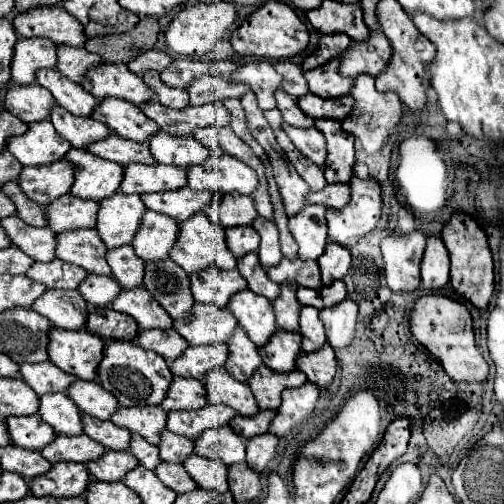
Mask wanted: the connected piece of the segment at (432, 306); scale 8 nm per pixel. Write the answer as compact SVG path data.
M439 293L423 295L415 301L411 315L409 315L409 325L413 337L445 367L445 371L451 375L453 381L485 381L489 375L489 365L483 359L483 355L477 351L475 345L475 335L473 335L473 319L469 309Z

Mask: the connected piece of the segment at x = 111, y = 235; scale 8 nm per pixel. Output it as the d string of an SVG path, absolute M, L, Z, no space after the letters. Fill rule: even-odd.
M121 191L99 201L97 233L107 249L119 245L131 245L135 229L139 229L139 217L145 213L145 205L139 195L125 195Z

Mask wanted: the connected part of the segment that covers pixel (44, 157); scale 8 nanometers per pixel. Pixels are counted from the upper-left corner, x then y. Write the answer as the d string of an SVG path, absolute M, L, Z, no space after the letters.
M49 119L29 123L23 135L7 139L7 149L19 159L21 165L49 165L65 157L71 143L59 137Z

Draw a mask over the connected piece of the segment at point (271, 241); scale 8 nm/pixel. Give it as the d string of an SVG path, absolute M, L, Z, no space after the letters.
M257 217L251 227L261 235L261 245L259 245L259 259L261 265L267 269L269 265L277 265L281 261L281 251L279 251L279 233L273 221L265 217Z

